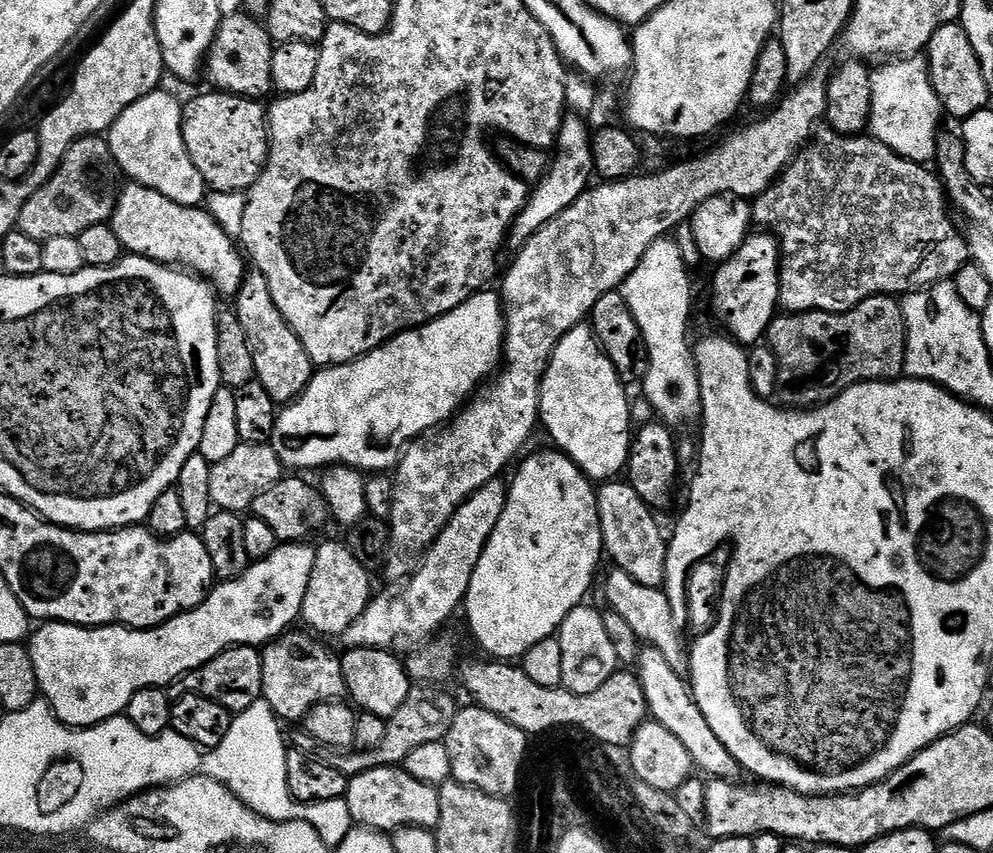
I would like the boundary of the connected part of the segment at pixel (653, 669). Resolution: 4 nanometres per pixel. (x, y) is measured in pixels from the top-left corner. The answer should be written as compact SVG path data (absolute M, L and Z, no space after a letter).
M647 646L641 647L638 657L638 675L642 682L642 690L646 694L648 711L655 723L666 726L686 750L690 750L690 758L697 769L705 772L703 775L717 780L739 781L742 776L742 769L736 759L722 746L718 734L710 730L710 722L706 722L706 714L697 706L696 699L692 697L692 689L685 677L674 674L670 670L670 662L658 649Z

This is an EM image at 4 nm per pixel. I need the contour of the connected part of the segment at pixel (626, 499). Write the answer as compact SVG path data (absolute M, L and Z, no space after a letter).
M627 482L601 483L596 494L596 505L607 559L612 559L619 571L630 574L630 578L642 582L644 586L664 588L668 540L666 532L664 536L656 521L657 513L648 507L646 501L638 498L638 494Z

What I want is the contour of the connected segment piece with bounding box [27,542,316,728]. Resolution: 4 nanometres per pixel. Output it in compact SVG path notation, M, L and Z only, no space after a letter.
M284 542L266 557L265 560L257 560L249 563L247 570L236 580L226 580L217 583L212 591L208 593L203 604L197 608L191 608L188 612L179 612L174 618L170 618L165 624L159 624L157 628L126 628L123 626L105 626L102 628L84 628L80 624L62 624L59 622L44 622L39 625L40 628L31 633L30 641L27 645L30 658L34 662L34 674L38 674L38 686L40 687L40 696L48 701L52 707L52 713L60 719L61 722L70 728L92 728L95 724L101 724L104 720L109 720L115 716L127 713L130 706L130 698L138 694L138 690L147 688L164 688L179 681L181 678L193 672L196 668L201 668L206 662L210 662L218 654L222 654L228 648L238 648L241 646L263 646L269 640L275 640L276 637L284 635L293 627L295 620L301 619L300 611L302 602L306 598L306 586L310 582L310 570L314 570L314 558L316 557L316 548L308 542Z

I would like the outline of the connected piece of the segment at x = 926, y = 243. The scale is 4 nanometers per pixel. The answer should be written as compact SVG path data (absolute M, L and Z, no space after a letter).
M820 130L814 139L801 151L800 155L780 173L780 177L767 188L761 196L751 201L753 221L761 229L775 235L782 253L780 261L780 303L785 313L793 312L848 312L871 296L895 296L930 288L934 284L948 282L955 277L956 271L969 263L968 242L963 231L956 229L952 216L948 213L950 201L940 177L931 167L916 164L902 158L871 135L843 136L831 130Z

